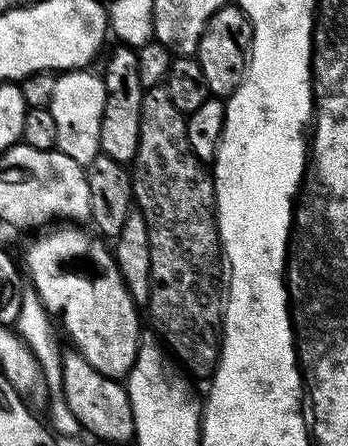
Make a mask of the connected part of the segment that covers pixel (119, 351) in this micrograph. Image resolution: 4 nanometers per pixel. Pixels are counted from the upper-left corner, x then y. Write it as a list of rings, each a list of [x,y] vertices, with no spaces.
[[[53,229],[50,233],[35,238],[26,247],[23,265],[27,270],[28,280],[29,277],[33,280],[30,281],[32,288],[36,289],[42,305],[54,314],[61,313],[61,321],[73,340],[72,348],[81,353],[83,359],[87,359],[87,363],[91,363],[91,367],[95,367],[95,371],[99,371],[104,377],[128,378],[137,358],[143,334],[141,321],[137,318],[139,306],[129,294],[110,246],[105,246],[99,238],[92,237],[81,229]]]

